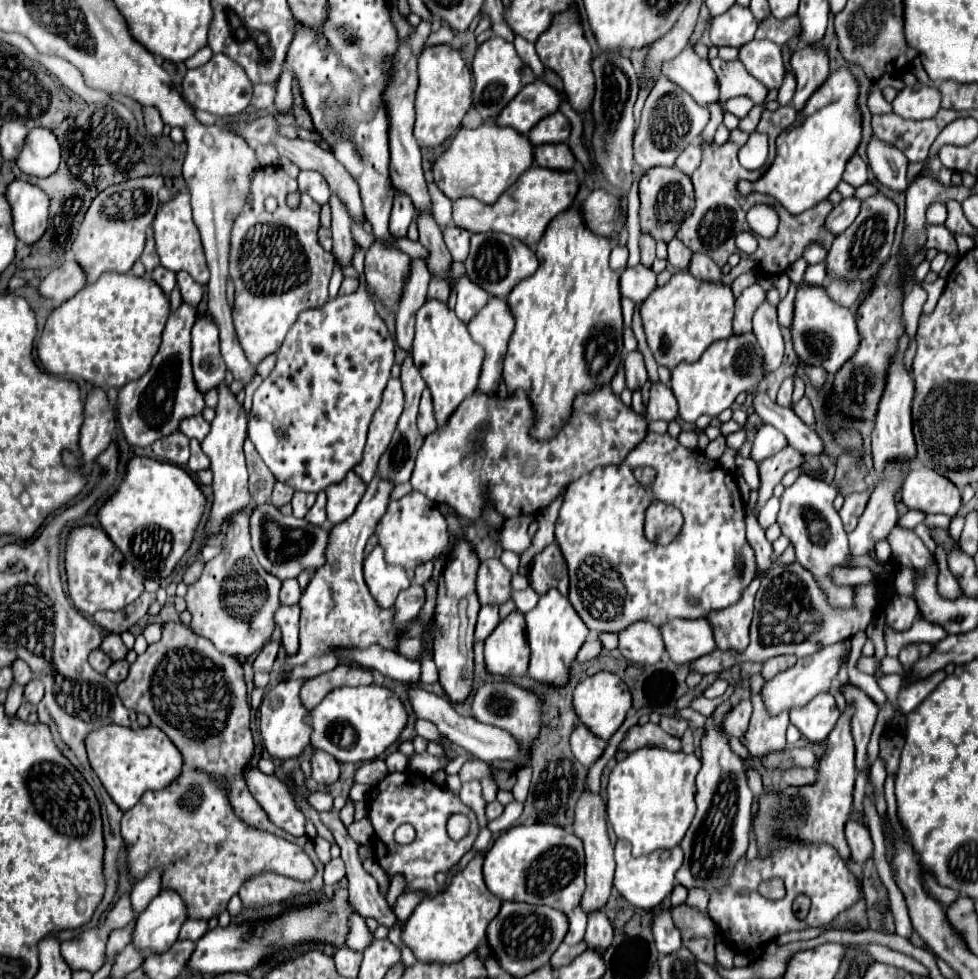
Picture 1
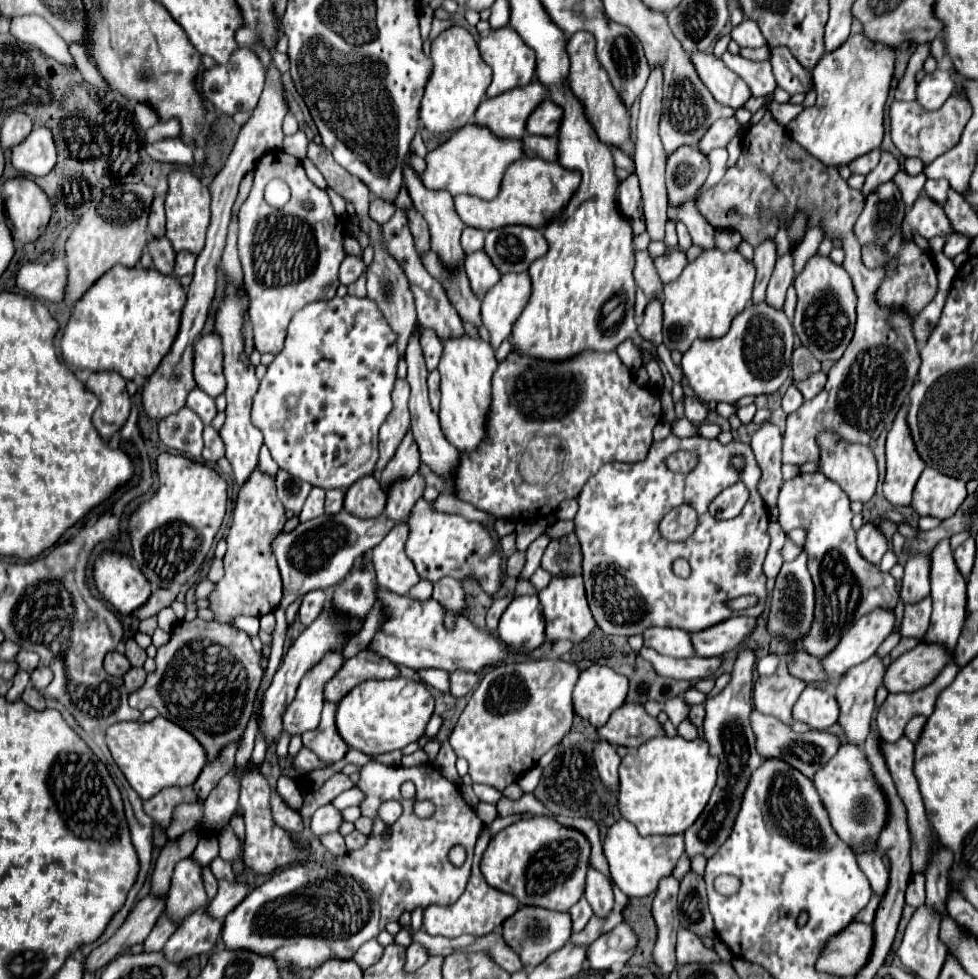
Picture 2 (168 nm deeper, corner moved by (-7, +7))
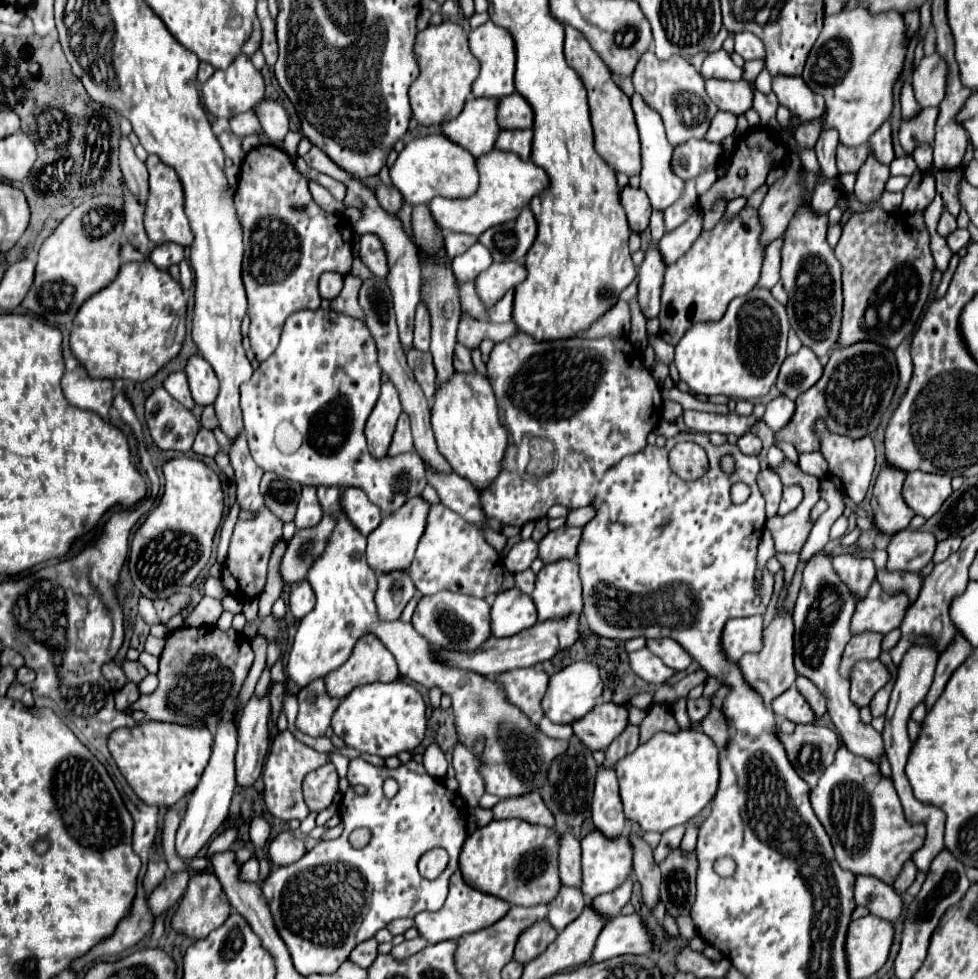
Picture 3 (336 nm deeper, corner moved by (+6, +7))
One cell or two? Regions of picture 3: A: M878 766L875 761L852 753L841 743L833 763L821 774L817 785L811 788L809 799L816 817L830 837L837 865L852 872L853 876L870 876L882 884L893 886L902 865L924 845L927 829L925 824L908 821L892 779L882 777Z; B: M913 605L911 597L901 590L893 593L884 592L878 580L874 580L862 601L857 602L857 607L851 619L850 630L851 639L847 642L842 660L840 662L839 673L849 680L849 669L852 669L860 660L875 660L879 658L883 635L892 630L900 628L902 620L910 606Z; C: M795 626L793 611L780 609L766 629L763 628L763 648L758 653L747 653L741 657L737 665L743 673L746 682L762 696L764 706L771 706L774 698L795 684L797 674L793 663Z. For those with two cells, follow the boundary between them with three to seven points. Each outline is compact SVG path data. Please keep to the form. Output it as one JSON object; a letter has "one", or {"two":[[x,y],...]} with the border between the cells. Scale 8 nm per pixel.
{"A":"one","B":{"two":[[883,634],[877,631],[864,630],[852,635]]},"C":"one"}

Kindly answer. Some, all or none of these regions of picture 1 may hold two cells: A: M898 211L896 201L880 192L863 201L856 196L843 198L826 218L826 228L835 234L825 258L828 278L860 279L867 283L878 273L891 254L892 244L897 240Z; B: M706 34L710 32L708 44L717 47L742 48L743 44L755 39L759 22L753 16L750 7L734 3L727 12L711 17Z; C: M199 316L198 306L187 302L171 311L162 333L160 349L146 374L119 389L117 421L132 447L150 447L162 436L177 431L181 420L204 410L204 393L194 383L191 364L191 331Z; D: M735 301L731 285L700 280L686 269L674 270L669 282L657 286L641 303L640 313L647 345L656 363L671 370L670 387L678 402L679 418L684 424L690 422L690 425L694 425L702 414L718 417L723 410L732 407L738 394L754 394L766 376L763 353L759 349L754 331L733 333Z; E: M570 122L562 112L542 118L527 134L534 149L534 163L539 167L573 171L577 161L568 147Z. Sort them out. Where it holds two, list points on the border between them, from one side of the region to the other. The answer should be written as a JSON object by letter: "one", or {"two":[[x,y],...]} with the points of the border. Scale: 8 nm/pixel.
{"A":{"two":[[863,201],[854,219],[835,235]]},"B":"one","C":"one","D":{"two":[[733,333],[722,339],[717,339],[696,359],[681,362],[671,371]]},"E":{"two":[[567,142],[541,143],[533,147]]}}

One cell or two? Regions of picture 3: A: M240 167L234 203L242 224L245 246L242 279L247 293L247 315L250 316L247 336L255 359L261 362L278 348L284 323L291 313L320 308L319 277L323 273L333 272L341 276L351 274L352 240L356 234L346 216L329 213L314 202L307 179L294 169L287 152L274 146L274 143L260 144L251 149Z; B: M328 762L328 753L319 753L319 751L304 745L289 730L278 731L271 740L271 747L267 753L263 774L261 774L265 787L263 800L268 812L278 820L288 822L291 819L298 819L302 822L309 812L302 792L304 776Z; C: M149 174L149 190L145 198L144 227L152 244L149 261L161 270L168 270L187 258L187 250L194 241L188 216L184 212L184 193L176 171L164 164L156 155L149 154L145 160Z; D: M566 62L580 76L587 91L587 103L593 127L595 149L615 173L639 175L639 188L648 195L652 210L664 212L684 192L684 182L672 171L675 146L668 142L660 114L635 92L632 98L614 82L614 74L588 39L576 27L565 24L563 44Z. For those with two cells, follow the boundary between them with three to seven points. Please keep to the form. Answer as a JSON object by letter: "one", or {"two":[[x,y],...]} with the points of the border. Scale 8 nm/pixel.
{"A":"one","B":"one","C":{"two":[[152,245],[172,241],[180,244],[186,250]]},"D":{"two":[[630,99],[640,143],[641,169],[639,174]]}}

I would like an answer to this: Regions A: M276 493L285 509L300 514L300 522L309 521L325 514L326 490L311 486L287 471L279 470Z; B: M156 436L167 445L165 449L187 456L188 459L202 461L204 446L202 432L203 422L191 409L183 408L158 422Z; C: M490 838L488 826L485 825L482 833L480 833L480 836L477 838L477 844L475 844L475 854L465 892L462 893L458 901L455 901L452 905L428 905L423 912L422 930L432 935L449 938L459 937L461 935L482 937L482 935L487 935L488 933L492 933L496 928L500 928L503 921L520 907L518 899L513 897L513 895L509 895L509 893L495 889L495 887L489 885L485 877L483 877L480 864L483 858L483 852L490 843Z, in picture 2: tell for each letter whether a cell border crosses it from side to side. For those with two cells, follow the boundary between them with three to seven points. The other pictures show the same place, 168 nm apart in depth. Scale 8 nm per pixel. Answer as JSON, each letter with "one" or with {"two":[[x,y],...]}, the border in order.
{"A":{"two":[[312,486],[301,505],[300,513]]},"B":"one","C":"one"}

